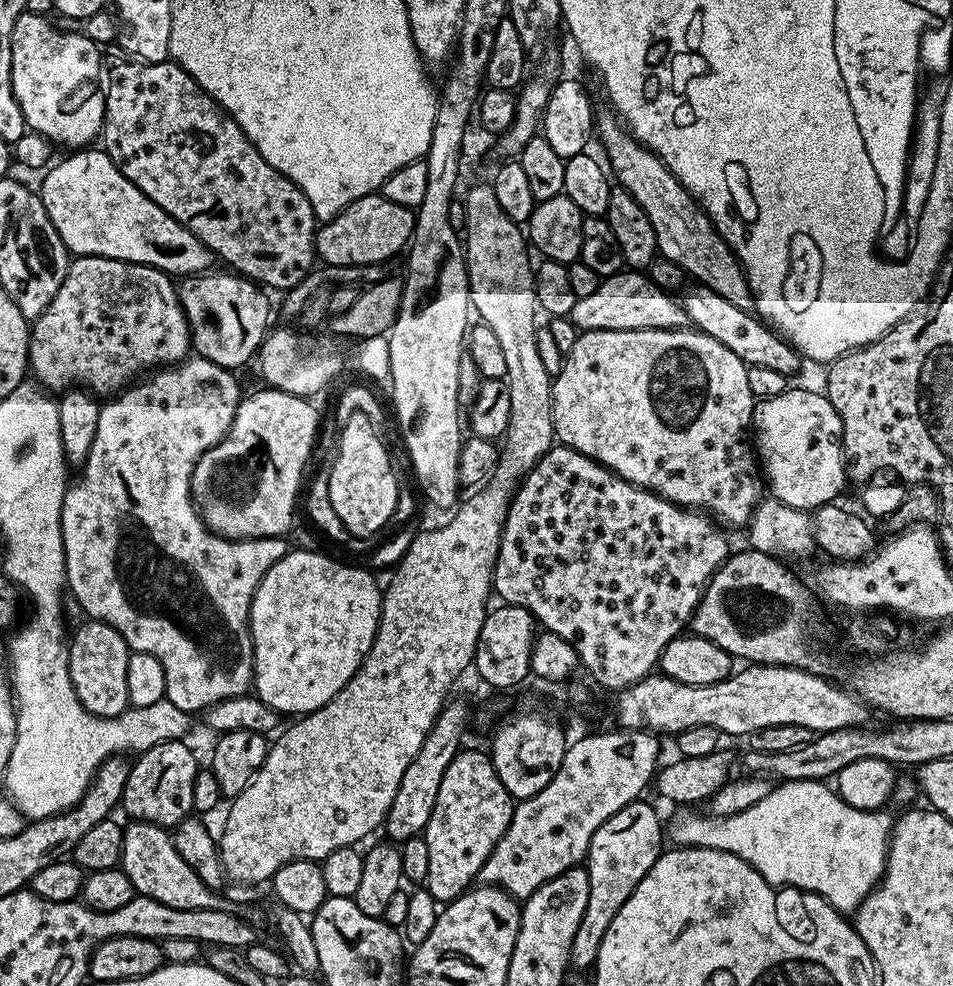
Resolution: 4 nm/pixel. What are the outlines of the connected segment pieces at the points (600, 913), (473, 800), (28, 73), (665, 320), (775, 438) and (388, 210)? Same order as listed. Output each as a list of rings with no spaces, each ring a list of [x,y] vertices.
[[[641,798],[633,804],[622,806],[622,810],[606,818],[606,822],[594,830],[594,838],[590,838],[586,857],[590,898],[586,898],[586,914],[582,914],[582,922],[578,922],[578,934],[574,934],[574,942],[570,946],[570,964],[573,969],[591,969],[595,965],[598,946],[602,946],[602,938],[610,922],[614,922],[614,914],[622,910],[626,898],[634,894],[638,882],[650,874],[650,866],[658,862],[665,847],[665,825],[664,828],[660,825],[659,814],[646,801]]]
[[[459,751],[446,768],[433,813],[422,833],[428,851],[426,889],[437,902],[451,902],[473,887],[486,858],[506,834],[513,811],[514,797],[502,786],[491,755],[487,751]]]
[[[32,11],[23,12],[12,31],[14,98],[18,98],[18,106],[22,106],[22,114],[35,135],[68,148],[64,150],[83,149],[101,135],[104,126],[101,49],[83,31],[63,32]]]
[[[625,270],[601,279],[598,290],[587,298],[576,300],[571,321],[580,332],[590,330],[672,330],[687,328],[690,321],[683,303],[671,291],[659,288],[648,274]]]
[[[789,387],[787,392],[778,394],[774,398],[766,398],[765,400],[756,400],[752,410],[752,426],[751,431],[754,433],[754,451],[762,461],[762,472],[766,477],[767,487],[772,488],[771,495],[784,504],[789,510],[815,510],[821,508],[823,504],[831,504],[837,499],[836,495],[843,490],[846,485],[846,477],[844,475],[844,461],[842,459],[842,449],[840,447],[840,419],[834,410],[834,406],[828,401],[827,395],[816,392],[807,392],[804,388]]]
[[[383,194],[364,196],[343,208],[333,220],[321,223],[316,233],[316,254],[325,265],[345,268],[351,264],[379,264],[407,249],[416,225],[413,209],[387,200]]]

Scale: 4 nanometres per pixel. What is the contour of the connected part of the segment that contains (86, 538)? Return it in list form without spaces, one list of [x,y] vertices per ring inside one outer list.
[[[188,358],[175,366],[165,366],[153,371],[147,377],[148,384],[133,383],[119,394],[113,395],[101,407],[98,414],[98,431],[94,433],[90,454],[79,469],[80,477],[77,478],[76,485],[73,488],[71,485],[64,493],[60,529],[64,543],[66,588],[80,603],[85,617],[101,620],[103,624],[118,630],[131,651],[154,654],[162,663],[163,673],[166,674],[164,695],[167,700],[186,713],[200,714],[211,704],[249,691],[250,677],[253,674],[253,642],[252,632],[249,630],[252,599],[270,566],[274,566],[290,551],[290,544],[287,544],[287,539],[278,536],[261,536],[254,540],[228,540],[225,536],[219,536],[218,533],[209,532],[205,528],[204,520],[196,510],[196,501],[192,499],[192,475],[205,450],[214,447],[230,430],[236,407],[242,399],[242,391],[240,392],[240,384],[232,377],[235,375],[229,369],[203,358],[192,359]]]

